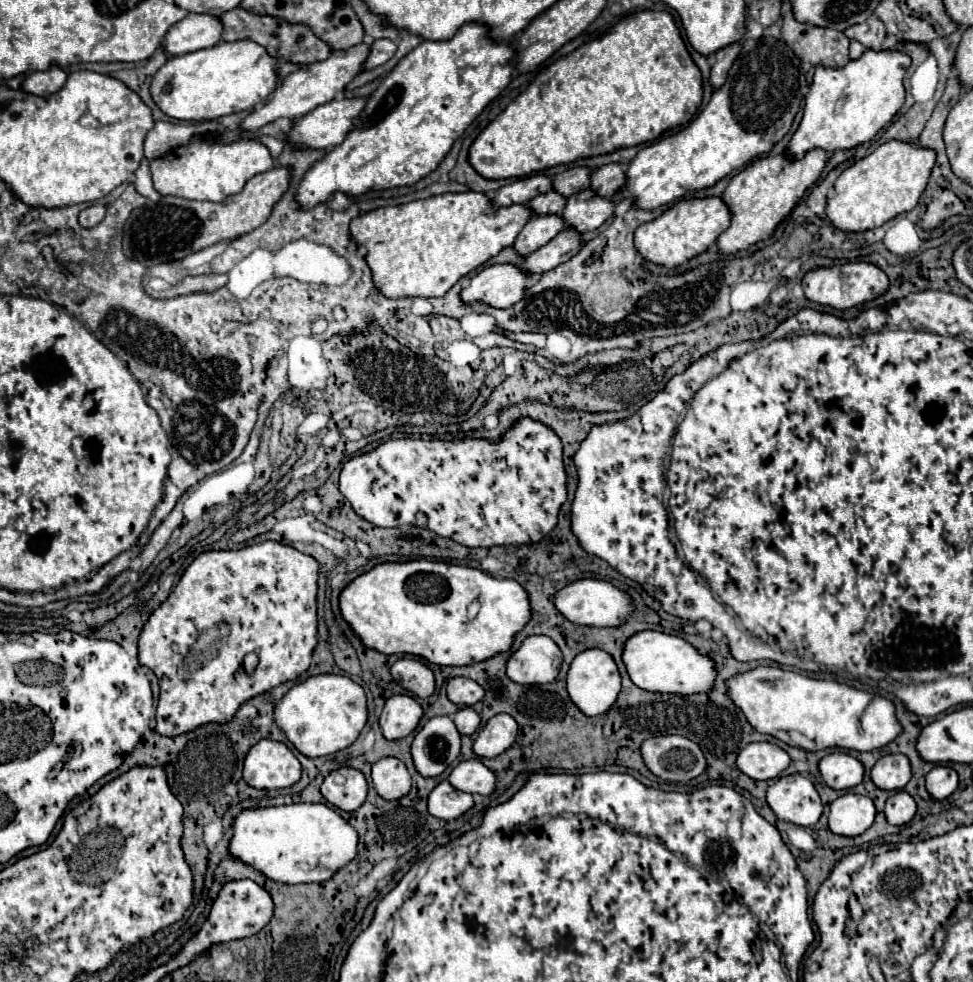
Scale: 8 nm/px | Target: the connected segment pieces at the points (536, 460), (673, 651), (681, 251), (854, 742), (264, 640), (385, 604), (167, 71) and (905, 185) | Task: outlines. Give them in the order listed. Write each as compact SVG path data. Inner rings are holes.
M524 416L522 420L516 420L504 434L500 440L488 440L488 438L460 438L460 440L420 440L420 438L396 438L396 440L388 440L384 444L380 444L378 448L374 448L372 452L354 456L352 460L348 460L342 466L340 472L340 492L348 498L348 502L352 504L352 508L356 510L356 514L360 514L362 518L366 518L368 522L382 526L382 528L400 528L400 526L414 526L416 524L416 514L422 512L426 514L428 522L426 528L450 538L462 546L520 546L520 544L534 544L540 542L558 522L558 512L560 506L566 502L566 470L564 470L564 462L562 462L562 440L558 440L556 432L550 432L550 428L546 428L546 424L542 424L540 420L530 420L530 416Z
M636 632L626 640L622 650L622 662L630 680L648 692L672 692L672 694L696 694L706 692L714 684L714 662L708 656L700 656L684 638L664 632Z
M722 196L690 198L690 200L682 198L662 216L638 226L638 230L634 232L634 244L646 260L674 268L688 262L696 254L708 250L718 240L718 236L730 226L730 216L732 216L730 206L722 200Z
M758 666L750 672L742 672L726 680L726 694L738 708L744 712L746 720L750 720L752 728L760 734L770 734L790 746L794 746L794 734L802 734L804 738L814 742L814 750L824 748L844 748L844 750L858 750L870 752L876 748L886 746L900 734L900 724L894 716L894 704L882 696L868 694L864 690L856 690L834 680L814 680L790 670L782 670L778 666Z
M272 540L254 544L254 546L246 546L242 550L202 552L182 574L180 582L174 588L174 596L170 594L168 600L164 604L160 604L150 614L150 618L144 622L142 632L138 636L138 662L146 664L158 676L158 684L160 684L160 700L158 700L158 708L156 708L156 728L154 730L162 736L178 736L178 734L190 732L202 724L228 722L228 720L232 720L232 716L236 714L240 704L244 704L246 700L254 698L256 694L266 692L266 690L270 690L282 682L296 680L298 674L306 672L310 666L312 650L316 646L316 580L318 580L318 562L312 556L306 556L292 546L284 546L284 544L278 544ZM248 652L256 652L260 656L260 664L252 676L248 676L242 668L242 658Z
M410 560L410 562L384 562L372 570L354 578L340 592L340 612L350 624L352 632L362 640L366 648L382 654L414 654L438 666L466 666L492 658L512 646L512 638L530 620L530 604L524 588L510 578L492 578L478 568L434 562L434 560ZM478 600L480 612L476 618L468 618L468 606Z
M234 40L230 44L220 42L216 46L188 52L182 56L172 56L152 78L152 98L160 106L160 110L172 118L178 120L214 120L226 114L250 110L256 104L262 104L270 98L270 92L282 84L282 78L278 76L278 60L274 60L266 48L260 44L254 44L254 40Z
M888 140L880 144L872 154L840 174L834 186L836 194L826 206L828 218L844 232L860 232L882 226L894 216L912 210L928 184L934 160L934 152L930 152L930 148L918 148L916 142Z

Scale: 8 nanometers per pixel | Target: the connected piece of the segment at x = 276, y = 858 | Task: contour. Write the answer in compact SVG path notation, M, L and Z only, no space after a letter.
M290 804L290 806L268 806L268 808L248 808L242 810L232 824L234 836L228 844L228 852L232 858L256 868L268 880L284 882L284 884L300 884L300 882L324 882L344 864L348 864L356 854L358 834L356 830L326 804Z

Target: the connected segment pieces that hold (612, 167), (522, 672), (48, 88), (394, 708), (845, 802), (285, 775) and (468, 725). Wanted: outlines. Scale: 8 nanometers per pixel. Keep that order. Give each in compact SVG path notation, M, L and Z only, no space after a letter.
M612 162L606 166L600 166L592 174L592 190L604 198L612 198L616 192L620 192L626 184L626 170L620 162Z
M532 634L508 658L506 676L518 684L546 684L556 678L560 664L562 652L556 642L548 636Z
M58 66L44 70L44 72L32 72L26 76L22 90L30 92L30 94L38 94L38 96L50 96L54 92L58 92L66 82L66 72Z
M396 694L386 700L386 706L380 714L380 728L388 740L398 740L414 732L422 718L422 706L406 694Z
M844 794L836 798L830 806L830 830L840 836L860 836L866 832L876 816L874 802L868 796Z
M264 738L246 754L244 780L252 788L288 788L300 780L300 762L286 744Z
M462 708L454 714L454 724L460 734L474 734L480 724L480 716L472 708Z

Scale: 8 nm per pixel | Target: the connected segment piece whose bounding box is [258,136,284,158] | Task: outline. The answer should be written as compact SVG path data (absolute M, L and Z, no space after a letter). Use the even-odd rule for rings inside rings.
M260 136L258 138L262 144L266 144L266 148L270 150L270 154L274 156L274 158L278 158L280 154L282 154L282 150L284 150L284 142L282 140L276 140L276 138L272 138L272 136Z

